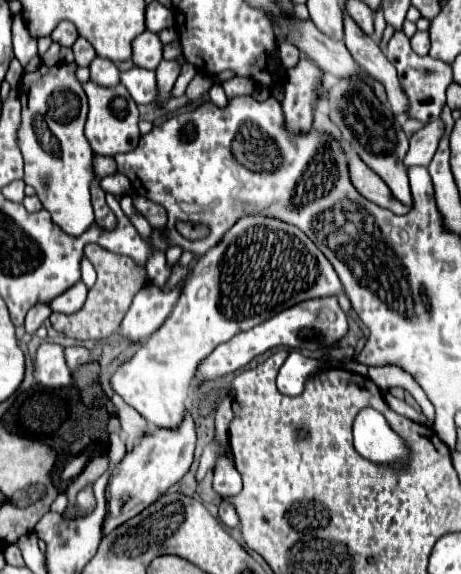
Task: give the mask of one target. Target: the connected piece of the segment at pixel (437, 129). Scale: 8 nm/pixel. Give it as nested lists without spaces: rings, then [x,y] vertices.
[[[436,119],[428,125],[424,125],[420,131],[416,131],[410,137],[410,149],[404,157],[404,165],[428,165],[438,149],[440,137],[444,135],[444,123],[442,119]]]

